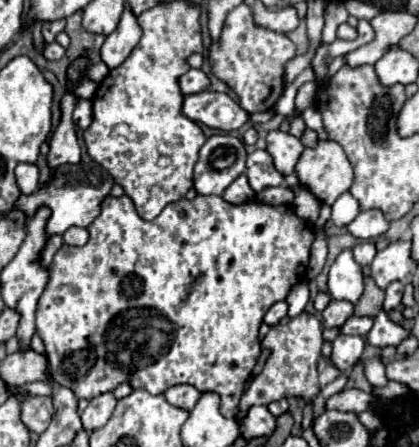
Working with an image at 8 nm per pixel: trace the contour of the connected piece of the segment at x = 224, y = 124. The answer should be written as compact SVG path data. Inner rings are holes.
M202 91L188 97L192 103L192 109L198 115L186 115L192 121L204 123L218 131L234 131L240 129L248 121L248 113L234 115L236 103L226 93L214 93L214 91Z

